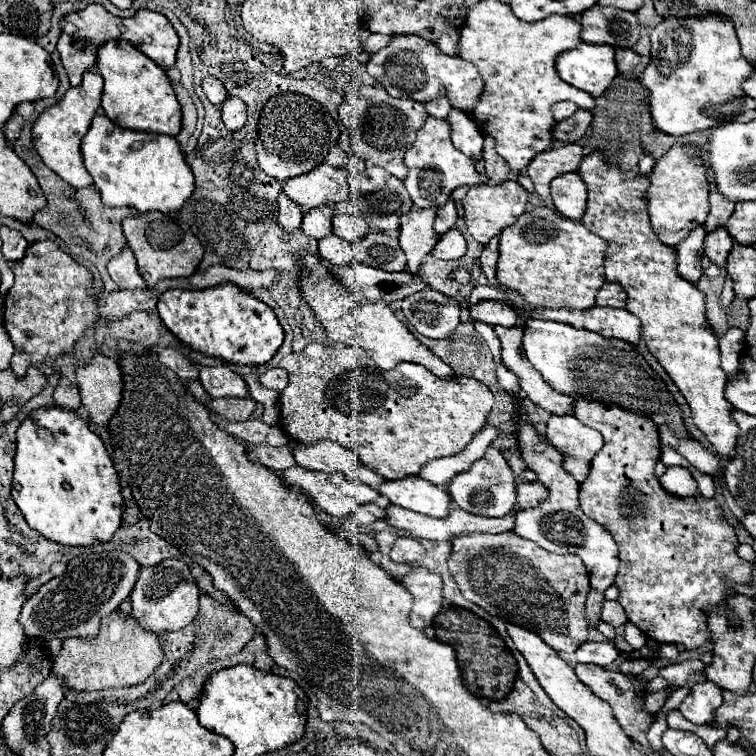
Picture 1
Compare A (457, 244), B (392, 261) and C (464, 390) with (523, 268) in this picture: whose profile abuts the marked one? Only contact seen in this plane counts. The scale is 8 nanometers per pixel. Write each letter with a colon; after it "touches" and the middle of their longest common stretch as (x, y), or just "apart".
A: apart
B: apart
C: apart

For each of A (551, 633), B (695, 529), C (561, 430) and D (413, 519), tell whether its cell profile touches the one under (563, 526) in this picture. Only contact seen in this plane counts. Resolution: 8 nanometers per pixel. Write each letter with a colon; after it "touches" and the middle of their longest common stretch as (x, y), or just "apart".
A: touches (564, 553)
B: touches (603, 528)
C: touches (563, 456)
D: touches (514, 521)

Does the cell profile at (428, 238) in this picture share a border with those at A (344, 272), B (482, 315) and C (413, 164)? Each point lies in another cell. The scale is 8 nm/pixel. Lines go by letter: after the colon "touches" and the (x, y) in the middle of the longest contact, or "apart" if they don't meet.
A: touches (411, 273)
B: apart
C: touches (425, 207)

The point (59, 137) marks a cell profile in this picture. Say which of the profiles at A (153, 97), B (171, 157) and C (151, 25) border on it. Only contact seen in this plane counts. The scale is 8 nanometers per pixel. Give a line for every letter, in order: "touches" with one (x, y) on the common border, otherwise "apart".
A: touches (102, 88)
B: touches (81, 151)
C: touches (81, 78)

